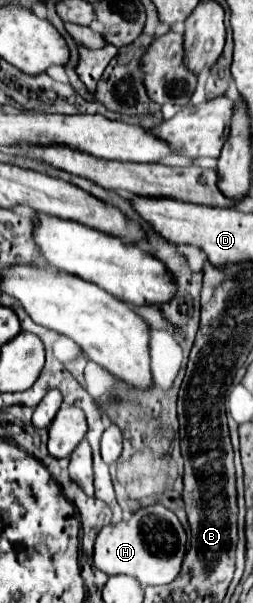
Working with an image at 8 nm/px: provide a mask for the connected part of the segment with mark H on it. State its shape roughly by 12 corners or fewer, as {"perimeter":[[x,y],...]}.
{"perimeter":[[157,503],[105,525],[93,563],[167,585],[181,571],[185,529]]}

